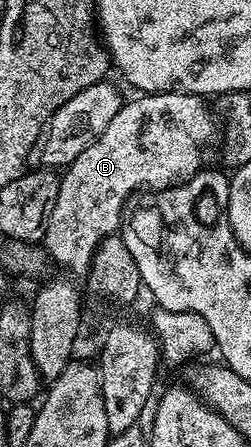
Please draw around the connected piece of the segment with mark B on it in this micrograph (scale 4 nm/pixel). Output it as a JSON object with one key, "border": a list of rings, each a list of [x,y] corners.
{"border":[[[142,93],[134,96],[138,97],[131,101],[129,98],[123,103],[120,111],[116,111],[116,116],[112,118],[112,123],[104,127],[102,134],[88,143],[88,147],[84,147],[84,151],[76,155],[71,165],[65,166],[58,183],[56,207],[52,207],[52,215],[48,215],[44,252],[53,264],[55,261],[60,268],[67,269],[78,277],[85,278],[89,274],[98,244],[105,237],[119,232],[127,208],[126,200],[147,187],[157,191],[163,187],[181,185],[189,177],[195,177],[203,168],[202,156],[205,155],[206,148],[213,143],[214,136],[216,141],[220,133],[220,125],[219,122],[218,125],[214,122],[213,111],[202,102],[205,100],[197,93]]]}

